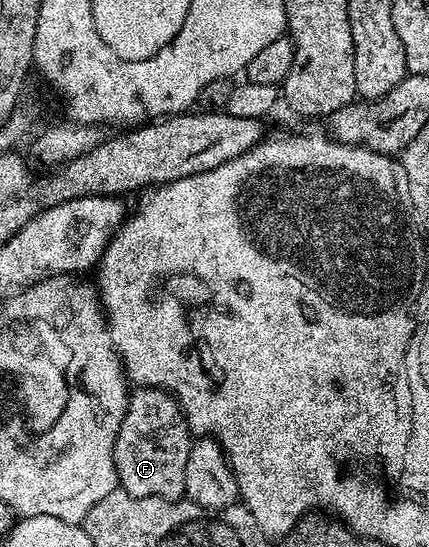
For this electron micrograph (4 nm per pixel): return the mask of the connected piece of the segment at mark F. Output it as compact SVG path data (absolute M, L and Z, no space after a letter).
M136 387L129 394L128 408L114 441L117 484L134 497L179 500L184 495L186 457L193 442L184 412L172 394L163 387Z

